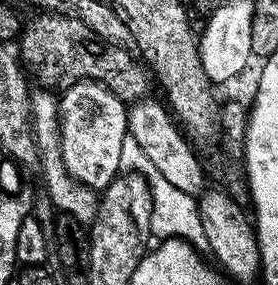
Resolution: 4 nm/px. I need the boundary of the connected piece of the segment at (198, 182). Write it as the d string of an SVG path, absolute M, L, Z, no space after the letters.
M146 96L128 107L128 137L133 138L135 144L139 144L139 148L143 148L143 156L151 160L153 168L159 172L159 176L163 176L163 180L167 180L167 184L175 184L179 192L187 192L194 196L200 195L207 186L205 183L205 178L207 182L207 170L205 172L201 167L201 162L197 159L196 152L193 151L196 149L185 137L174 115L164 105L161 107L152 98Z

